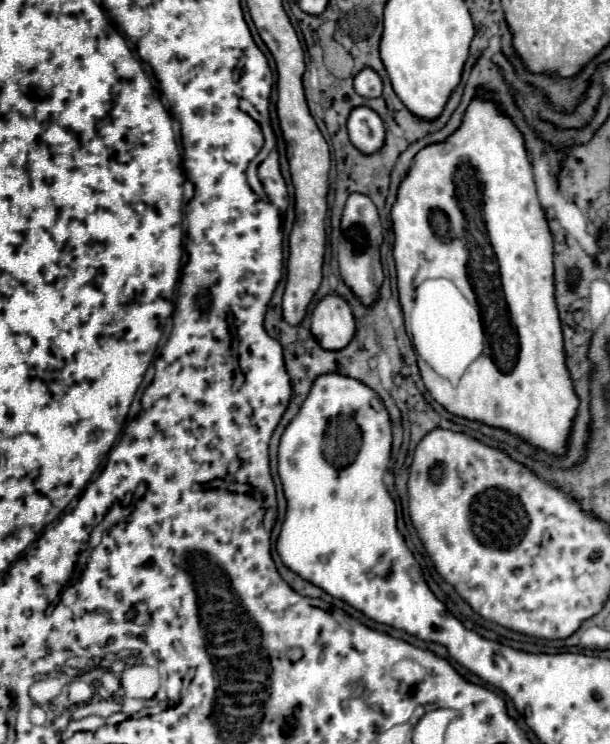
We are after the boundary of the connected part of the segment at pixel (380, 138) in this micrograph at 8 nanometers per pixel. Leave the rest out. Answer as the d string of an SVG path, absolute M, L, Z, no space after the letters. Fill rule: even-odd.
M360 106L360 108L354 108L350 112L348 136L350 136L350 142L362 154L370 156L384 146L386 130L384 130L384 124L378 118L378 114L374 114L374 110L370 110L366 106Z

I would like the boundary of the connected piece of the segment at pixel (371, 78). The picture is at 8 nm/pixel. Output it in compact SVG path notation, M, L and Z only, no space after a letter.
M364 68L354 76L354 90L362 98L378 98L382 94L382 80L372 68Z

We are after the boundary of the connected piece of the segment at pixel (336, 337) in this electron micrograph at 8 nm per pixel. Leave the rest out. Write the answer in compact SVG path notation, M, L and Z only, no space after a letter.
M336 294L324 296L312 312L310 330L324 350L346 348L354 336L354 316L348 302Z

